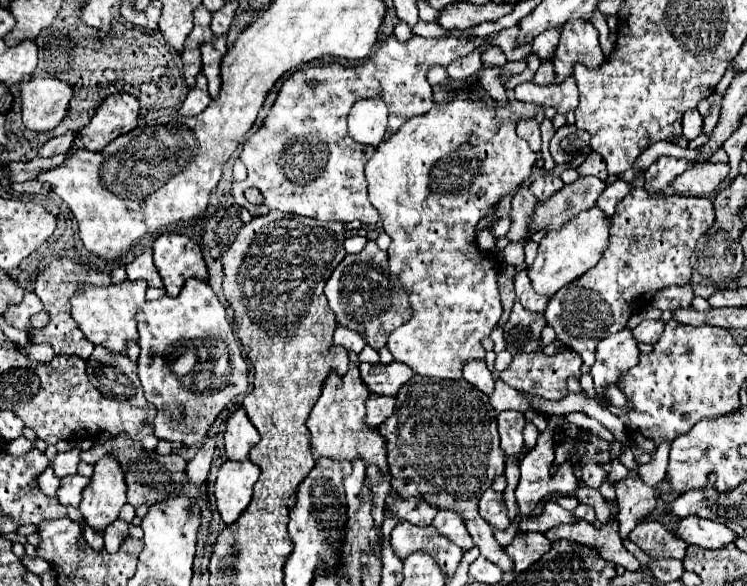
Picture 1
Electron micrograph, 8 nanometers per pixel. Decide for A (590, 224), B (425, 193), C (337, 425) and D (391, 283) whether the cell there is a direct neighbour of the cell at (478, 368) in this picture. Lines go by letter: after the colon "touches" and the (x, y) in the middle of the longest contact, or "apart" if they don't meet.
A: apart
B: touches (467, 361)
C: apart
D: apart

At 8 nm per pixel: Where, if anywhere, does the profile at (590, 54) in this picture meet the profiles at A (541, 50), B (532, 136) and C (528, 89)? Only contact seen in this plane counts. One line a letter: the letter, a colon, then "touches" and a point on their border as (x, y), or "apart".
A: touches (557, 43)
B: apart
C: touches (562, 80)

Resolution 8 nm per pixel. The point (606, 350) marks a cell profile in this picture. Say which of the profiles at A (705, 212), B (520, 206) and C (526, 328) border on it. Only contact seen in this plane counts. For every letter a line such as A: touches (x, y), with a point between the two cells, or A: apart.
A: touches (600, 340)
B: apart
C: apart

